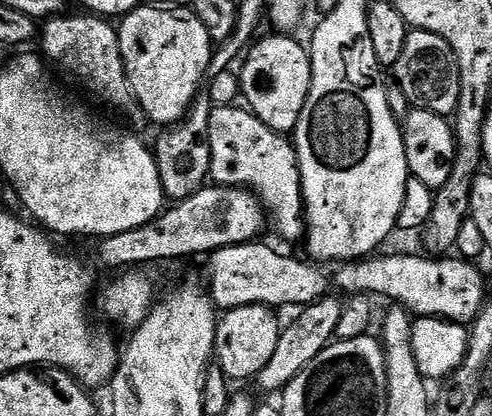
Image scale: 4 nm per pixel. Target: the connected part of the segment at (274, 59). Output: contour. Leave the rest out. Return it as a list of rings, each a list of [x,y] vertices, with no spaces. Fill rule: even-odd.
[[[272,33],[269,39],[257,38],[243,60],[244,68],[238,71],[240,93],[247,110],[258,116],[270,129],[285,133],[295,132],[312,80],[309,48],[292,38],[296,37],[284,33]]]

